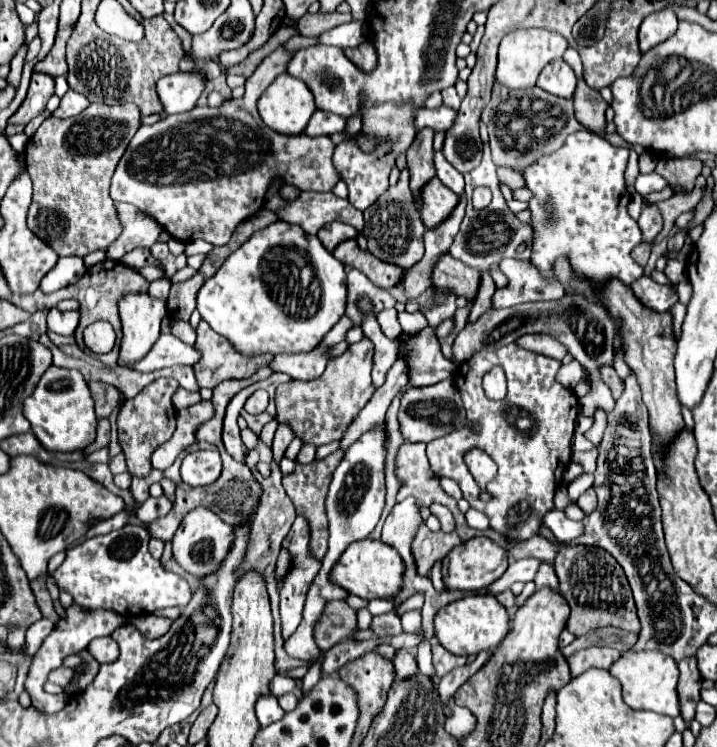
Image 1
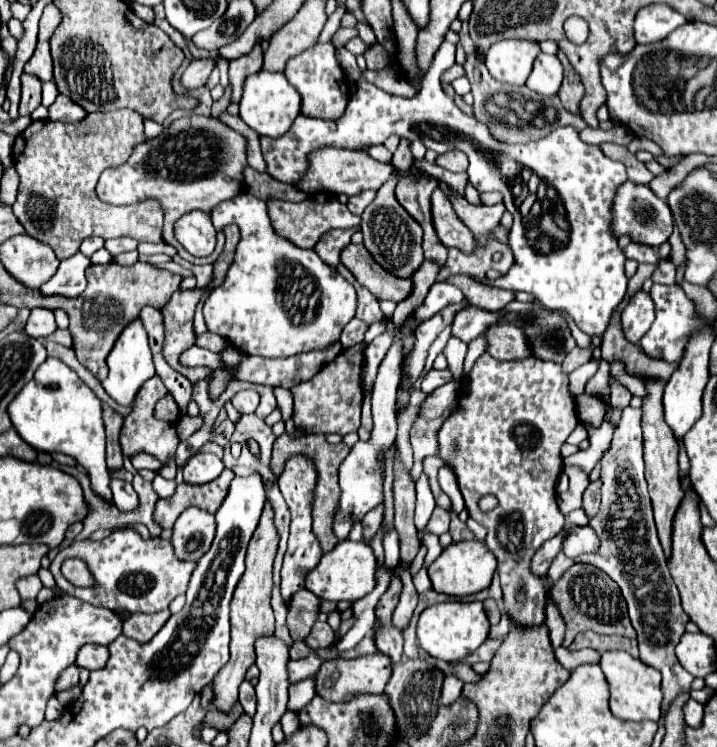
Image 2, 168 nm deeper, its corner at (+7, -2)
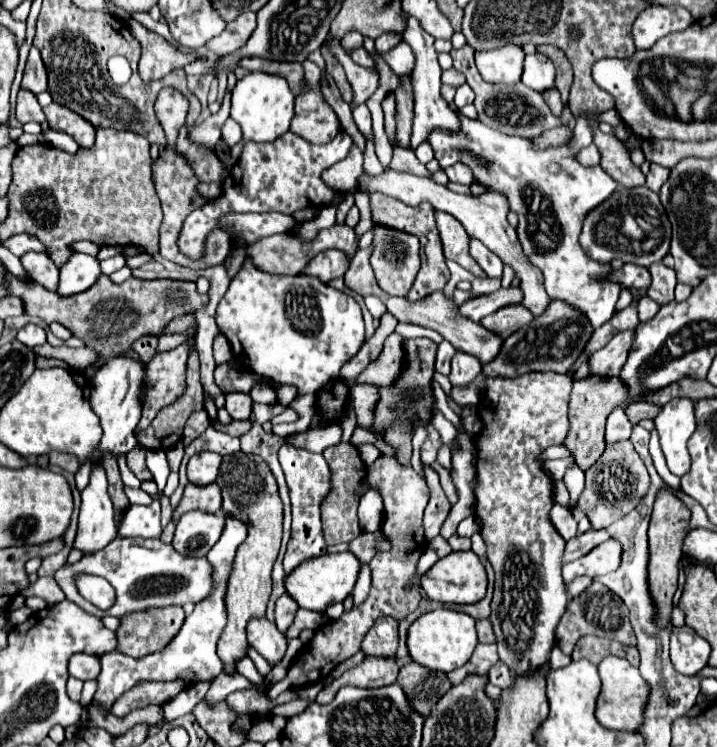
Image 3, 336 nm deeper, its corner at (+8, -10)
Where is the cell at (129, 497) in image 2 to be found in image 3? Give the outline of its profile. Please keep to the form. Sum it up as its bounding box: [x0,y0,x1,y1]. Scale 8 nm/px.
[118,501,160,539]

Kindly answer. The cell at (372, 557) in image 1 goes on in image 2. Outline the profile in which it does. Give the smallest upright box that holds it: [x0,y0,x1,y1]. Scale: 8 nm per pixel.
[305,541,375,601]

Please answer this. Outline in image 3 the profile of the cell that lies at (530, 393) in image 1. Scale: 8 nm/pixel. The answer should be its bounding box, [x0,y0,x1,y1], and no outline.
[476,371,572,675]

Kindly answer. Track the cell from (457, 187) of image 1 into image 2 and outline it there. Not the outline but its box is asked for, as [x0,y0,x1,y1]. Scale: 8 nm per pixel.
[449,195,505,247]

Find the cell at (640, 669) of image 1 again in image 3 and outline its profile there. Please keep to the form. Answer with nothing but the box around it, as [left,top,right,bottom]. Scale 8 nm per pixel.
[596,655,650,731]

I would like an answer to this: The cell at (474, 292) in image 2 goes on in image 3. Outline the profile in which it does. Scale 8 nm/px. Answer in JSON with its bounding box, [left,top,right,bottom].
[482,305,534,337]

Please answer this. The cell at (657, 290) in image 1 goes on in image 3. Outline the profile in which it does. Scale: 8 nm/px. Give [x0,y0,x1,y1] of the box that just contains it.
[588,329,636,377]

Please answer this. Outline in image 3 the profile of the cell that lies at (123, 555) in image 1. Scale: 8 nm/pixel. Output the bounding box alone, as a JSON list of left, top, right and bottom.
[54,537,212,617]

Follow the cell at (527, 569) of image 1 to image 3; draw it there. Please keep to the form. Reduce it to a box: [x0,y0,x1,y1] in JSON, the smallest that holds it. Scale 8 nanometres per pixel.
[562,529,610,563]

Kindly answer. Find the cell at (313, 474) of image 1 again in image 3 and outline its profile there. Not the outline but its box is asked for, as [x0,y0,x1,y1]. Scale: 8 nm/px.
[322,443,366,545]

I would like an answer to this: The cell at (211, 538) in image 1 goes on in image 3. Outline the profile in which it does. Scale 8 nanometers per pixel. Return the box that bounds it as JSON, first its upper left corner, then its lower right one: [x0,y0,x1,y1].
[172,511,224,557]

